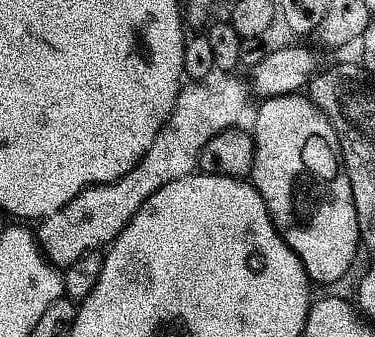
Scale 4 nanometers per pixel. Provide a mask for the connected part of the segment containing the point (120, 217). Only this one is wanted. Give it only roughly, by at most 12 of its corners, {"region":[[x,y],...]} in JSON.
{"region":[[230,73],[183,86],[152,149],[37,228],[55,267],[109,248],[152,193],[195,174],[252,100]]}

